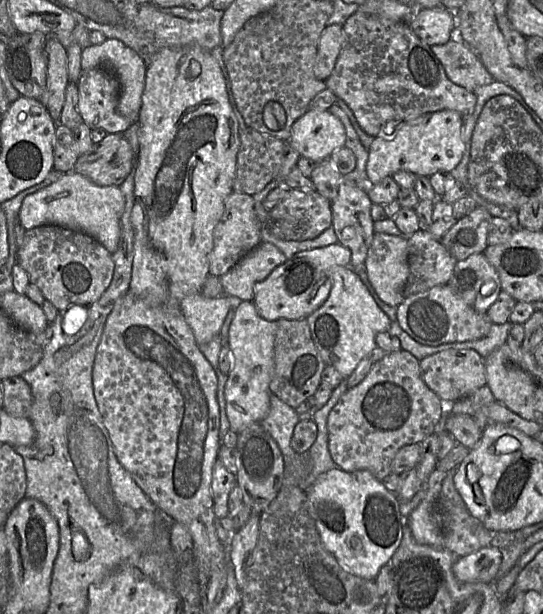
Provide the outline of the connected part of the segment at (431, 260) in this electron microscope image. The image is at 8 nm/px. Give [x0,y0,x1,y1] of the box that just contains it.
[403,229,457,298]

